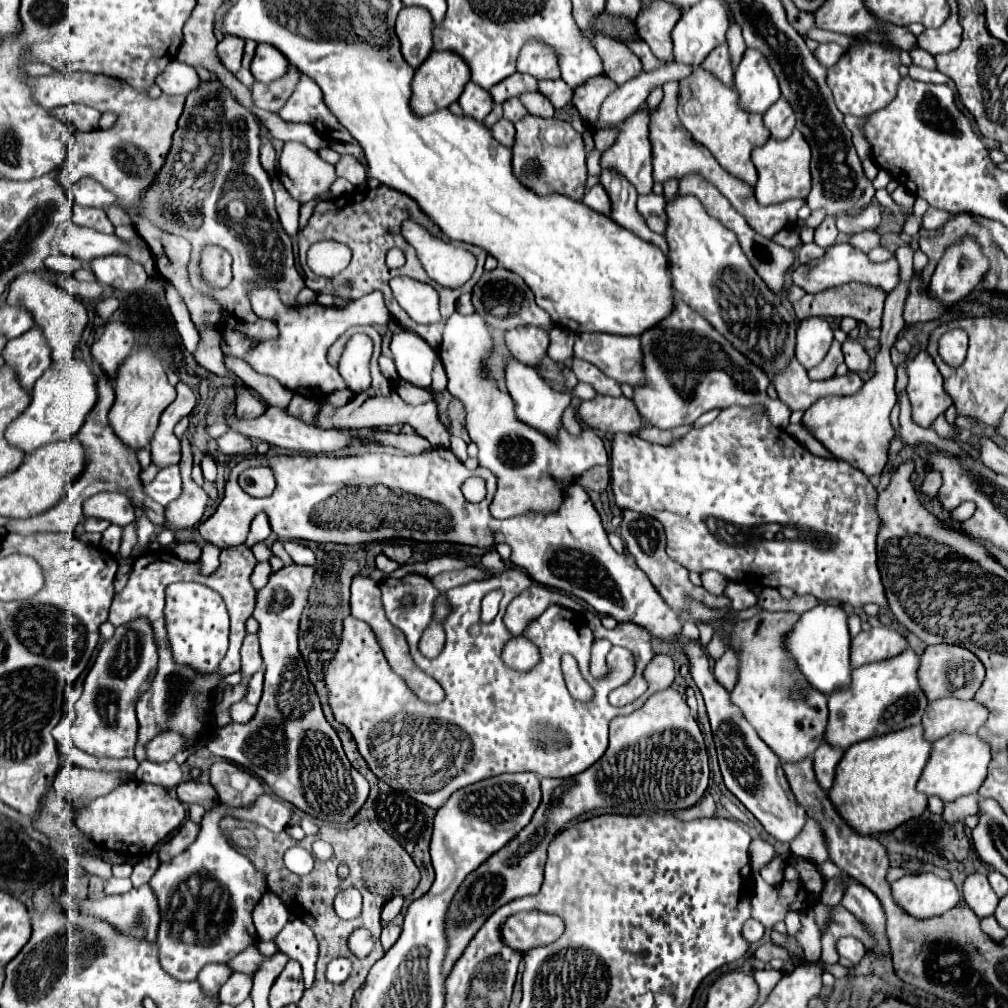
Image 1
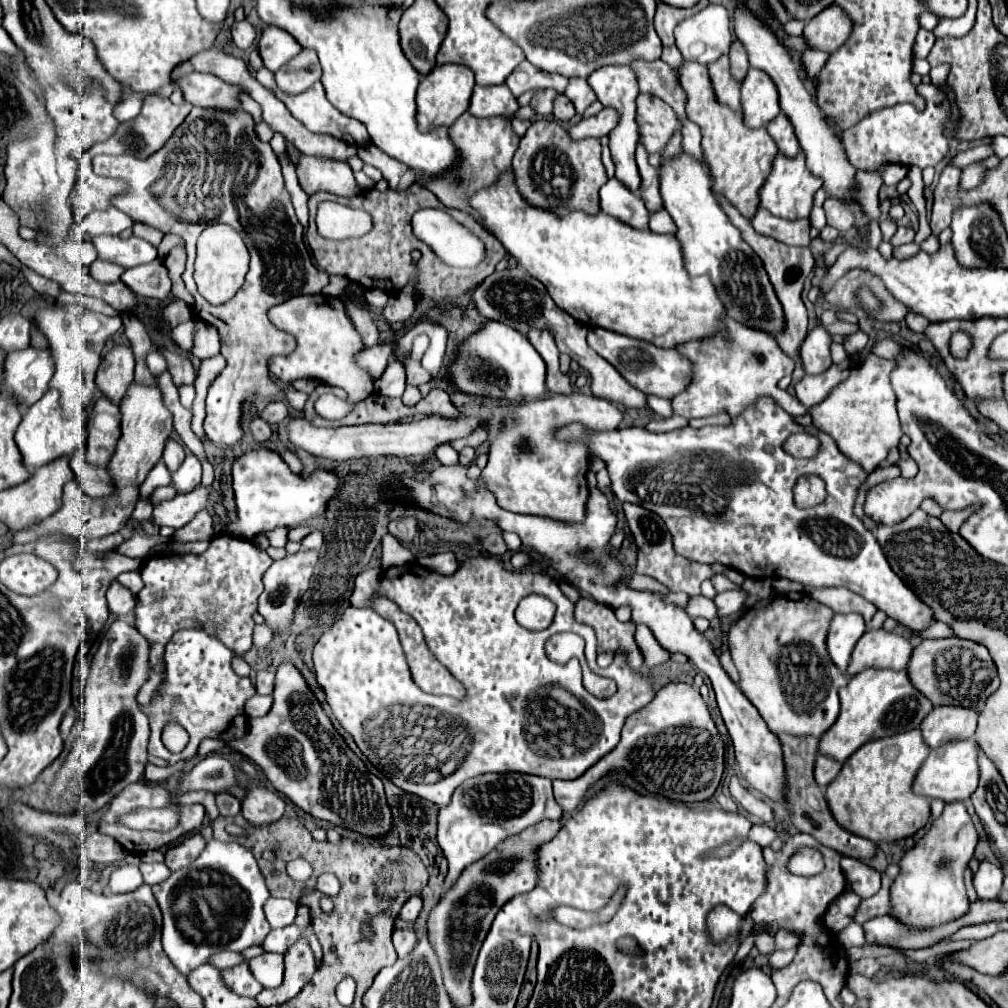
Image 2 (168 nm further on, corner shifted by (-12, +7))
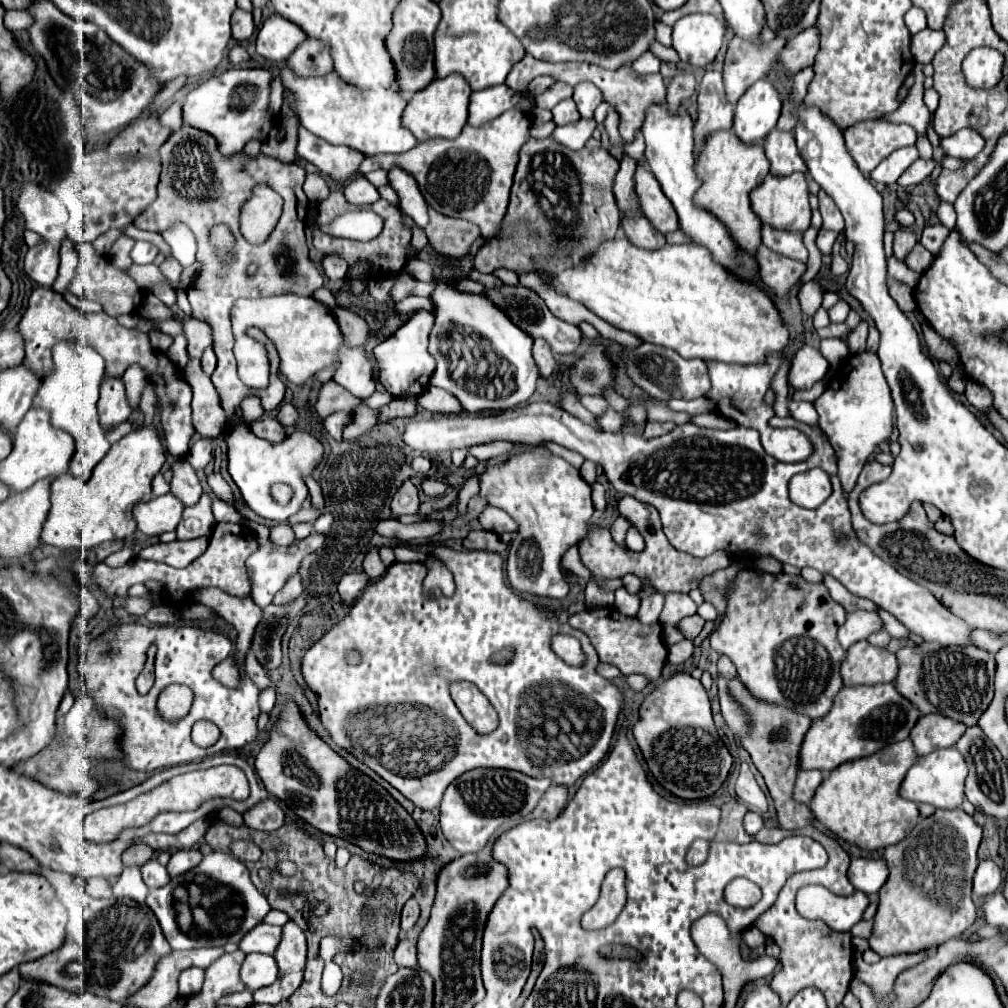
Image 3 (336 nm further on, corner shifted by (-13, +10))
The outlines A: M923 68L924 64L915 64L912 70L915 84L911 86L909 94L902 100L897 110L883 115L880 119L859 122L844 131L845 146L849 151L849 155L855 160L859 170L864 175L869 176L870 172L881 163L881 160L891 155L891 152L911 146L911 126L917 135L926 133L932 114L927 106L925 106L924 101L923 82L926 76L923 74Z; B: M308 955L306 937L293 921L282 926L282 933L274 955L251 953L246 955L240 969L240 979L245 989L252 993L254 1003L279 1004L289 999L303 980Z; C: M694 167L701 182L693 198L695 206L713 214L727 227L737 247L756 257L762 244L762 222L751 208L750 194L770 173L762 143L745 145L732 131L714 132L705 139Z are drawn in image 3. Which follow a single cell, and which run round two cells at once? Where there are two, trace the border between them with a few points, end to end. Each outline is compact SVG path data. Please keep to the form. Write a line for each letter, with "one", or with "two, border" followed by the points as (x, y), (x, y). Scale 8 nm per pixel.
A: two, border (880, 118), (894, 123), (904, 122), (911, 125)
B: two, border (274, 955), (277, 966), (276, 978), (272, 983), (251, 992)
C: one

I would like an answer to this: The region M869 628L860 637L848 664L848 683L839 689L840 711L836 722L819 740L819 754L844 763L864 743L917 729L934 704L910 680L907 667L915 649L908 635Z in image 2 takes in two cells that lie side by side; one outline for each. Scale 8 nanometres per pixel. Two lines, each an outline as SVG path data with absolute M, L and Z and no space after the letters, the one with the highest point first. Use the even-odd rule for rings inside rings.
M869 628L860 637L848 664L847 675L852 676L864 668L907 668L915 649L910 644L908 635L904 637L894 631Z
M868 667L863 671L849 676L848 683L839 689L840 711L836 722L824 733L819 740L819 754L832 756L832 758L844 763L850 755L853 755L864 743L873 739L881 739L917 729L923 723L923 719L930 714L934 704L923 695L910 680L907 668L876 668Z

